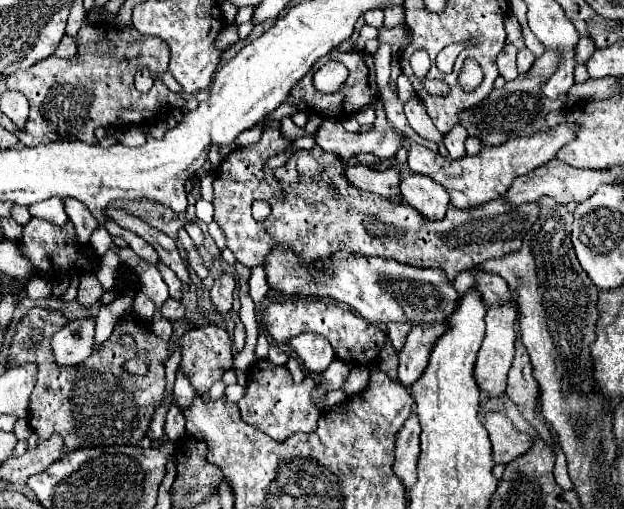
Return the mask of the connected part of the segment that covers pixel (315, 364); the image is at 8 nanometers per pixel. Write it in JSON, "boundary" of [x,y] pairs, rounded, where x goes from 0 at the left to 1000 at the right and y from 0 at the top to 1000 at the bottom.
{"boundary":[[[482,654],[482,658],[466,662],[460,670],[460,678],[473,690],[473,697],[482,705],[482,713],[492,729],[518,733],[537,709],[527,670],[514,658]]]}

